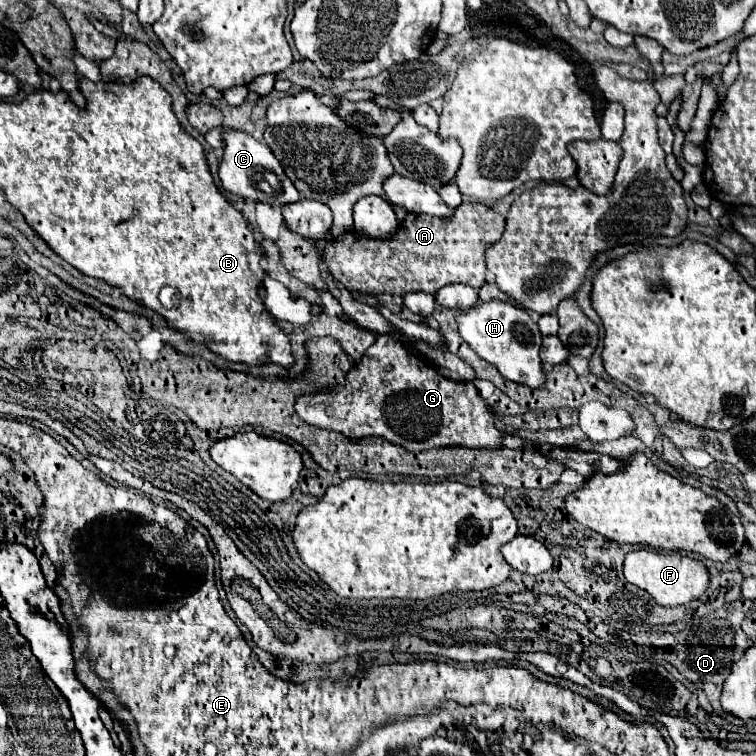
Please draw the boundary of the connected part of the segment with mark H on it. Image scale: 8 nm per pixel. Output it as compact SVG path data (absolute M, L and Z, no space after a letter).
M507 301L479 303L477 307L471 307L469 311L457 315L457 327L465 343L487 363L495 365L505 379L529 387L541 387L545 383L545 373L539 359L541 333L525 309Z

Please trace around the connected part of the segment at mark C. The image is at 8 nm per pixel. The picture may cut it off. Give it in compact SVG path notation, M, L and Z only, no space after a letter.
M225 129L223 131L223 155L219 159L219 179L221 185L239 197L253 199L253 201L263 201L269 205L287 205L295 203L299 199L297 189L285 175L281 163L277 157L271 153L267 145L257 141L255 137L239 131L239 129Z

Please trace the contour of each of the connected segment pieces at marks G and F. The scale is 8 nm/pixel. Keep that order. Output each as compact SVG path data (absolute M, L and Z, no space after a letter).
M377 335L375 343L365 351L361 363L355 363L341 385L329 385L327 389L305 393L295 403L297 415L309 425L343 433L349 439L361 437L383 437L389 443L401 445L407 451L431 451L441 447L501 447L505 435L497 429L489 405L477 395L477 389L471 381L453 381L441 375L435 367L429 367L419 355L413 355L395 335Z
M631 551L625 557L625 579L643 591L647 591L659 605L685 605L693 599L699 599L709 589L707 567L699 559L683 557L679 553L657 553L657 551Z

